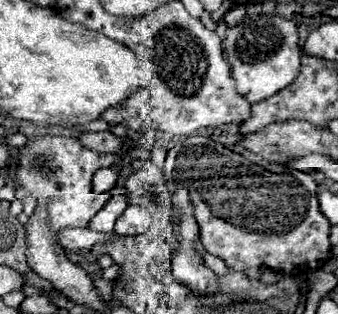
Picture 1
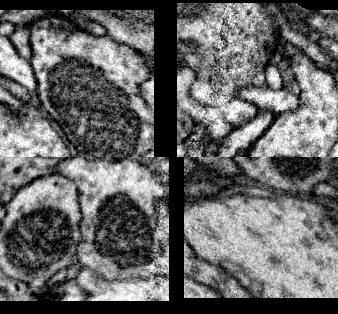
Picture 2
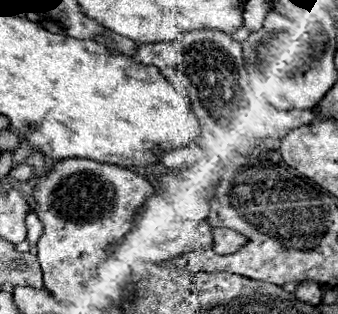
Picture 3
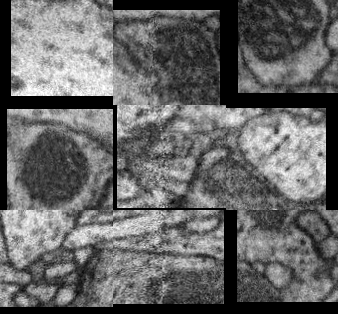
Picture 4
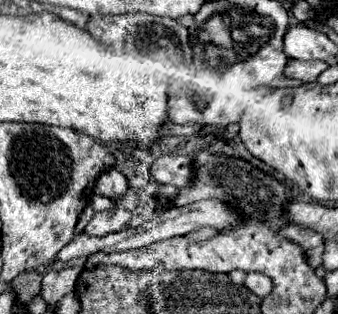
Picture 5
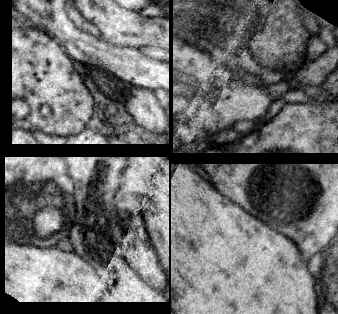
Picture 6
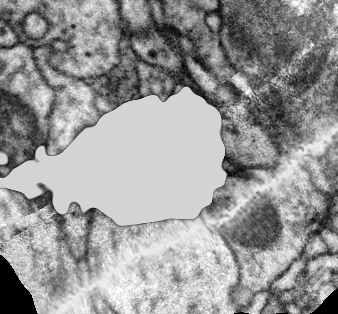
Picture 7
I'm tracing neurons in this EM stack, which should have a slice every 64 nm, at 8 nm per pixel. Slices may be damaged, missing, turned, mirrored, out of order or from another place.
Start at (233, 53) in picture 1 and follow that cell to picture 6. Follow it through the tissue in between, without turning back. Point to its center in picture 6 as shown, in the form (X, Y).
(17, 172)

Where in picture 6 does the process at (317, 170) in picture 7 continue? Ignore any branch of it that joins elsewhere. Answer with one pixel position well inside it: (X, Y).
(294, 95)

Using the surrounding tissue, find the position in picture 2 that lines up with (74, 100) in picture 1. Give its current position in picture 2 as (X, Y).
(251, 215)

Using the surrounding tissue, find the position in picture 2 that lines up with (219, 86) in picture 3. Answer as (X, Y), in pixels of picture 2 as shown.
(119, 225)

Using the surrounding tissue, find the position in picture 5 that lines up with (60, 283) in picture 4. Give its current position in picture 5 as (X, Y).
(56, 294)

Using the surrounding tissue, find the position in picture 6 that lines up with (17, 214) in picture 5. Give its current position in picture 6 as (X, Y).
(326, 168)

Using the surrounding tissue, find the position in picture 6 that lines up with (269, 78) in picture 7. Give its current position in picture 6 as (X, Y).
(216, 63)

